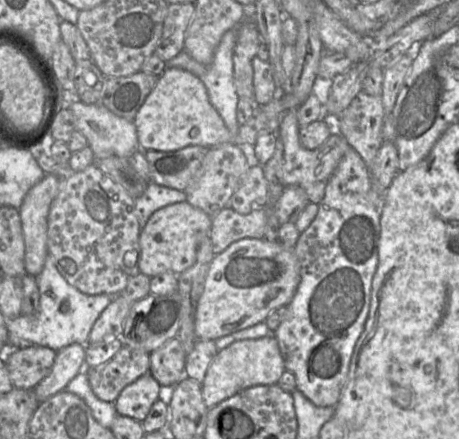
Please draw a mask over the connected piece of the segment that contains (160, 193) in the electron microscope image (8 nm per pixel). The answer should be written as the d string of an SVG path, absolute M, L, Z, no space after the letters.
M148 182L144 193L135 199L134 202L134 210L139 222L140 232L155 211L184 201L186 201L186 195L183 191L160 186L154 182Z

